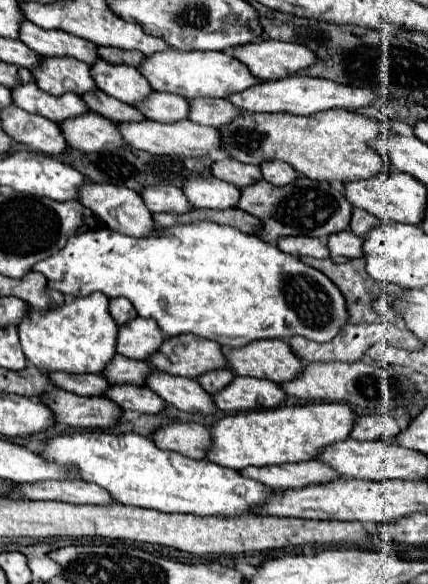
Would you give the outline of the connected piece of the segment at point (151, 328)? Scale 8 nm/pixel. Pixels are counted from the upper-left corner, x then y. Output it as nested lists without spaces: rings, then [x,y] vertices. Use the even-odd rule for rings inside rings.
[[[137,316],[135,320],[119,328],[117,352],[133,360],[147,360],[161,348],[163,342],[165,334],[159,330],[159,324],[155,324],[155,320]]]

